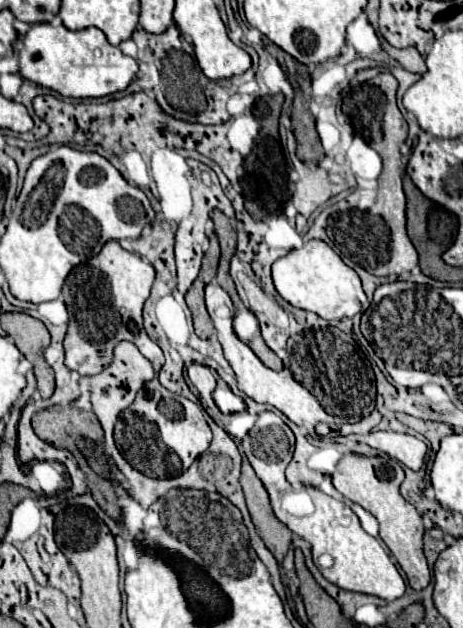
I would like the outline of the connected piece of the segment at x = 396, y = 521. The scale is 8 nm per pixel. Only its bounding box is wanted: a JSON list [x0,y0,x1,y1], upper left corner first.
[332,454,430,590]

